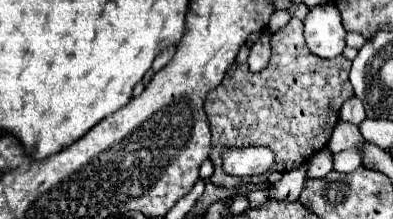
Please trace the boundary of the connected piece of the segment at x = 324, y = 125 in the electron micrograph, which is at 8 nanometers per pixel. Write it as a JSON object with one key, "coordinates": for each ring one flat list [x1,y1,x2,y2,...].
{"coordinates":[[291,18,271,36,271,60,261,72,249,72,247,64,233,64,225,78,205,98,205,114,211,124,211,154,215,164,211,182,221,188,237,188,243,178,229,176,221,168,221,148,269,146,275,154,275,170,289,172,303,166,313,154,327,146,343,102,353,96,349,84,351,60,337,56,323,60,309,52,303,40,303,22]]}

